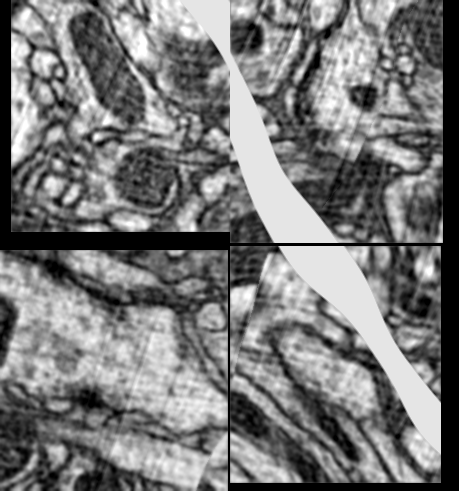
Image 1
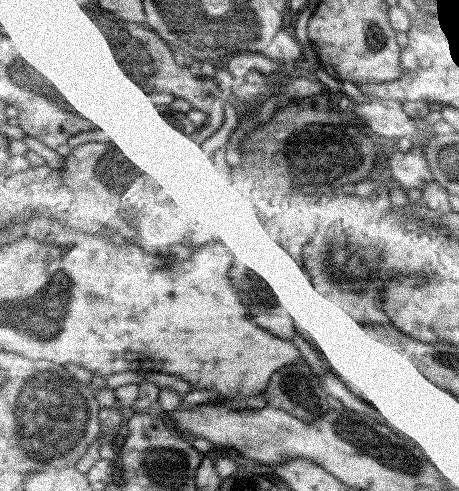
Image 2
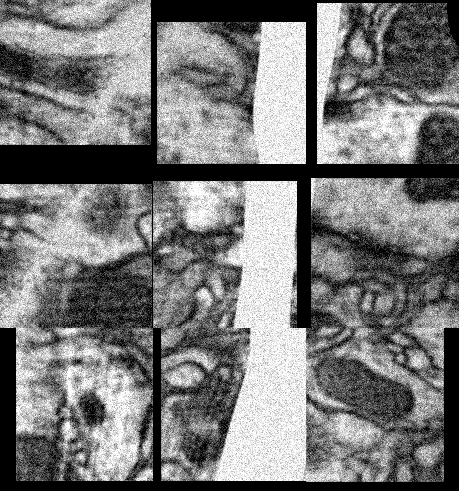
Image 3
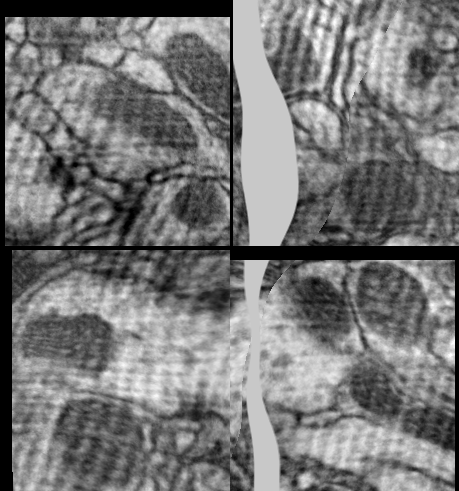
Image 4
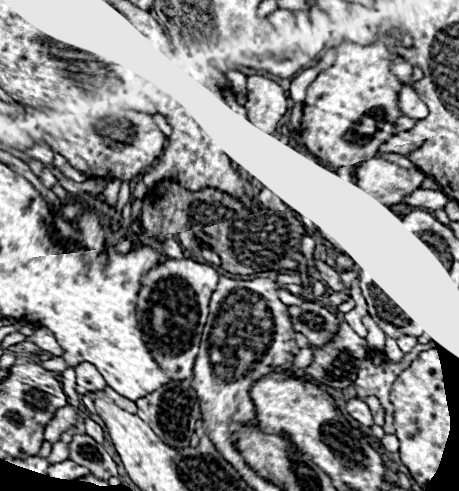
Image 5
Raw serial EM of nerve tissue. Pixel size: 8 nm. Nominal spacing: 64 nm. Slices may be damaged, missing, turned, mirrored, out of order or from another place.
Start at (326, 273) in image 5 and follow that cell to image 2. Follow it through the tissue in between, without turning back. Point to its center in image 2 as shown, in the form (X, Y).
(410, 169)

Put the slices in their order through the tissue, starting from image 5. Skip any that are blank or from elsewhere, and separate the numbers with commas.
5, 4, 2, 3, 1

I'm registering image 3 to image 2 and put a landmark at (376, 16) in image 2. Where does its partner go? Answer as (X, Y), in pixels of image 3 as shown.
(93, 425)

